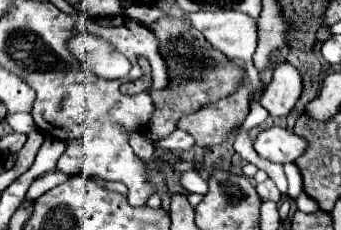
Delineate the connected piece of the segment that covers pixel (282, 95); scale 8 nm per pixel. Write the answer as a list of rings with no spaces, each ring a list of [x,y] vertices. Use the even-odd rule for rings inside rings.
[[[285,61],[275,67],[271,83],[265,87],[265,93],[261,97],[261,105],[269,111],[269,115],[283,117],[295,107],[301,93],[303,93],[301,73],[295,65]]]

